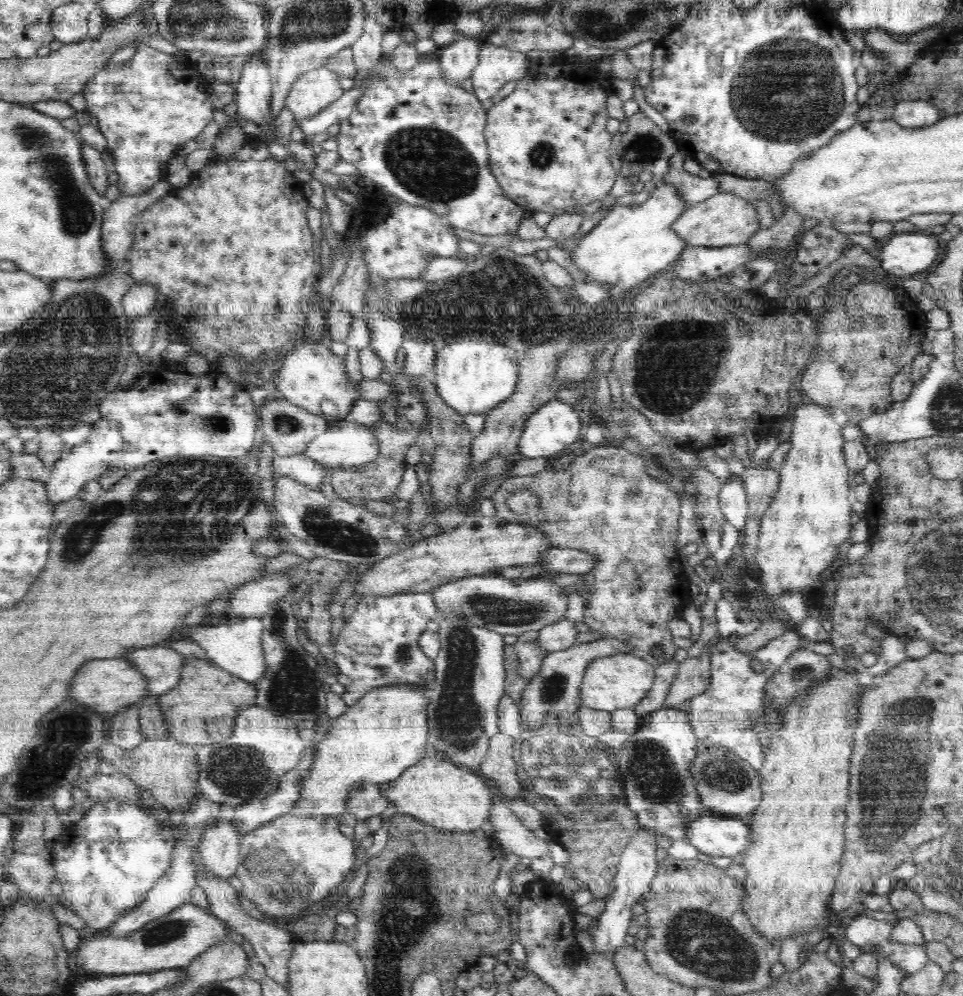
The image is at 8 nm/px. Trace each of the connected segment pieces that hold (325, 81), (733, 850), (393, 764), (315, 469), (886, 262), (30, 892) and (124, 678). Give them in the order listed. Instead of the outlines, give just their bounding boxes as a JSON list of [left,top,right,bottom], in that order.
[[286,66,343,119],[686,814,750,856],[292,686,428,820],[273,453,329,488],[875,232,941,278],[5,851,58,900],[72,658,148,715]]

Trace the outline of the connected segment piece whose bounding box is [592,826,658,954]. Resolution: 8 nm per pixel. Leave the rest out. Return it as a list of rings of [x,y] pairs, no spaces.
[[[645,828],[637,830],[631,838],[629,845],[621,852],[619,858],[618,874],[613,881],[613,893],[605,899],[605,910],[598,917],[598,926],[592,933],[593,952],[595,954],[606,954],[606,952],[616,952],[620,947],[624,947],[629,942],[625,941],[628,934],[628,926],[632,922],[632,905],[641,900],[642,895],[650,890],[650,883],[654,881],[657,874],[656,861],[656,835],[648,832]]]

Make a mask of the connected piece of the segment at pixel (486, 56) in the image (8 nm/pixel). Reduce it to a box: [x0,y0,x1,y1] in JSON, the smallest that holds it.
[471,41,532,102]

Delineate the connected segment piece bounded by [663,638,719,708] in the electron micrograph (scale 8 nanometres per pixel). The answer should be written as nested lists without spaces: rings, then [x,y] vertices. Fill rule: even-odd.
[[[716,638],[710,644],[705,646],[705,650],[700,657],[688,657],[684,662],[679,664],[679,670],[674,677],[671,687],[668,689],[666,698],[663,702],[663,708],[679,708],[679,706],[691,699],[693,696],[702,694],[710,684],[711,681],[711,663],[710,663],[710,650],[712,650],[712,643],[717,641]]]

